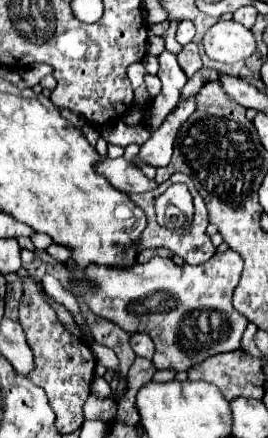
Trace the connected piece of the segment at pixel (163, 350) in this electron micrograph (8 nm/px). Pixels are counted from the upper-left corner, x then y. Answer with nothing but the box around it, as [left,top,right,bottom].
[73,252,247,372]

